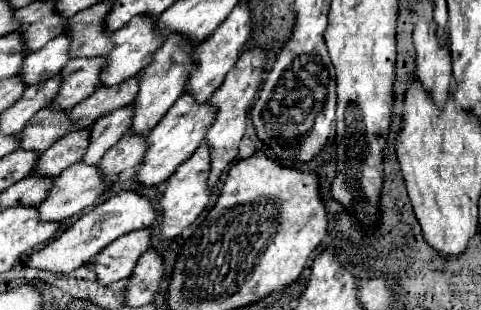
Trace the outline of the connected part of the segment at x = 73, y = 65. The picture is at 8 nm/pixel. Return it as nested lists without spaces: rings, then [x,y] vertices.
[[[72,58],[66,62],[64,70],[60,70],[62,84],[60,94],[52,100],[52,108],[68,110],[86,100],[96,88],[100,70],[104,66],[104,58]]]

